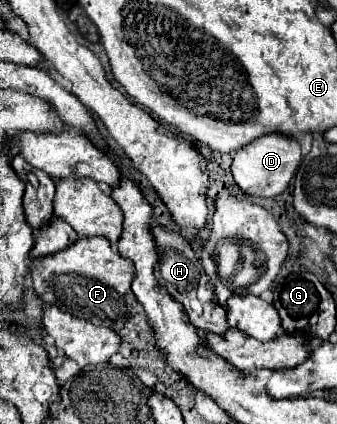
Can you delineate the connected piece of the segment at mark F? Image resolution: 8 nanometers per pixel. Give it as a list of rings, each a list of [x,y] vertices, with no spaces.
[[[82,236],[66,250],[30,260],[30,276],[36,294],[46,304],[62,308],[62,312],[70,312],[72,316],[90,320],[96,326],[114,326],[116,322],[122,322],[122,316],[128,316],[130,304],[136,300],[130,290],[134,264],[112,250],[110,242],[102,236]]]

